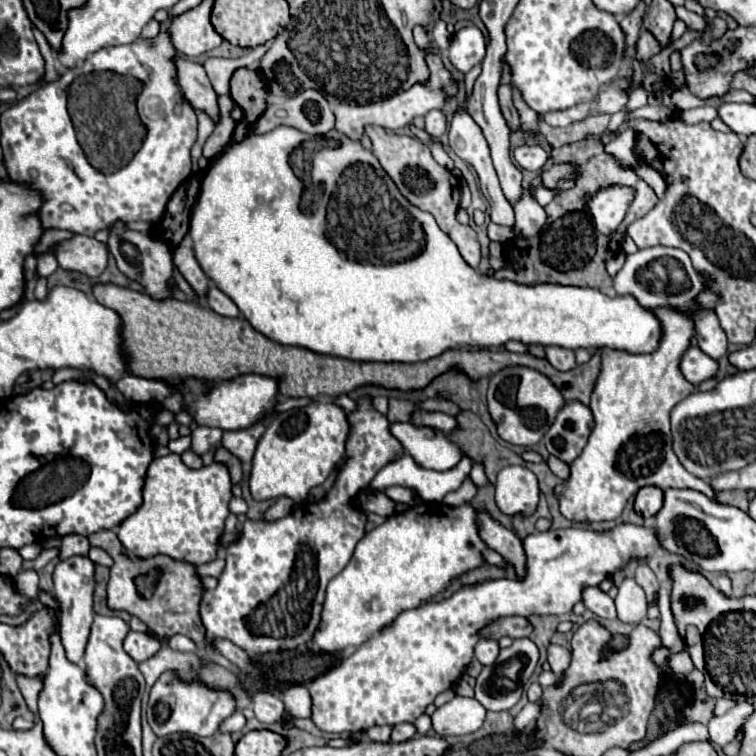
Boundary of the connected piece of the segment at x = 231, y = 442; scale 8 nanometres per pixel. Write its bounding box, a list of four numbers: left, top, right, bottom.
[222,422,264,482]

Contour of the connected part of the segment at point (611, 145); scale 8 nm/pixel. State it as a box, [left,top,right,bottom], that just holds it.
[604,130,634,166]

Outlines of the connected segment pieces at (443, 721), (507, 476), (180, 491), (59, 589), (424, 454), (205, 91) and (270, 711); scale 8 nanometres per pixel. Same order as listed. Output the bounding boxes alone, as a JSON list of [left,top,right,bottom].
[[432,696,486,736],[496,466,538,516],[118,454,232,566],[54,556,94,664],[390,422,464,470],[176,56,220,124],[252,690,286,724]]

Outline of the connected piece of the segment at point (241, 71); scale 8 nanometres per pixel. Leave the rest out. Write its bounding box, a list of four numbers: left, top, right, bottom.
[230,68,270,142]

